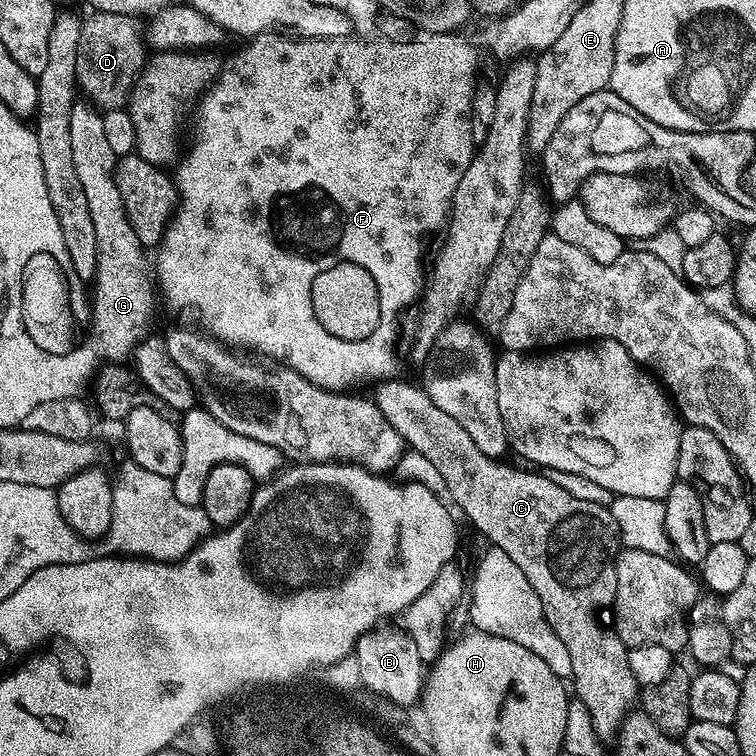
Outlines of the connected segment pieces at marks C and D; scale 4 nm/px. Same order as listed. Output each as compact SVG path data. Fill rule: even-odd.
M393 378L377 383L374 391L378 410L382 410L386 420L394 426L394 430L398 430L405 445L411 451L425 456L429 462L434 462L435 468L442 473L453 502L465 511L465 521L472 523L489 540L487 543L491 547L506 550L506 554L510 554L510 559L518 565L518 570L526 574L526 582L534 586L534 594L538 594L542 602L546 622L554 634L558 634L558 639L566 645L566 651L570 654L570 684L573 684L571 687L575 699L584 702L590 710L600 739L611 741L619 731L621 721L638 700L638 685L634 673L630 671L629 648L616 637L615 631L604 632L596 617L603 608L611 609L615 605L618 590L616 556L622 550L622 545L611 507L604 505L603 508L596 500L575 496L570 489L555 484L551 475L527 467L511 468L503 464L503 459L482 454L482 450L474 446L474 438L470 438L470 434L466 434L466 430L462 430L462 426L458 426L458 422L454 422L446 410L434 406L423 387L416 385L415 388L412 384L403 384L400 378Z
M93 11L90 15L84 16L81 26L80 26L80 37L78 38L78 58L76 59L76 82L81 93L84 92L93 100L91 103L95 105L97 109L107 110L111 108L121 108L123 109L128 102L128 96L132 92L132 88L136 84L136 78L140 75L145 63L146 63L146 41L142 35L141 29L138 27L136 29L137 21L130 16L123 16L122 14L116 13L104 13L99 11Z

